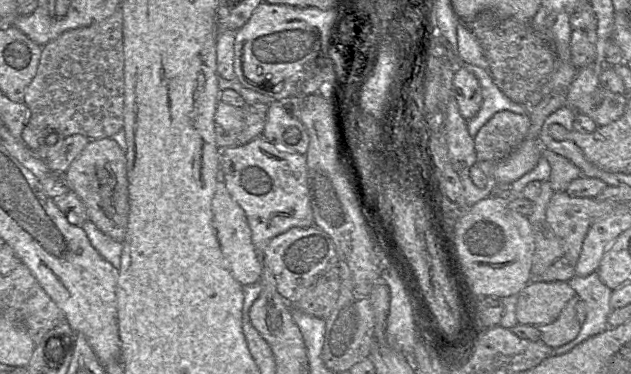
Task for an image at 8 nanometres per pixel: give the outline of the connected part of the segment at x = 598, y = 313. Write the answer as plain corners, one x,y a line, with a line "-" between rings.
597,272
586,277
574,276
568,284
586,303
586,317
577,337
565,345
554,348
552,356
563,355
588,338
609,328
608,317
612,311
610,297
613,291
601,282

